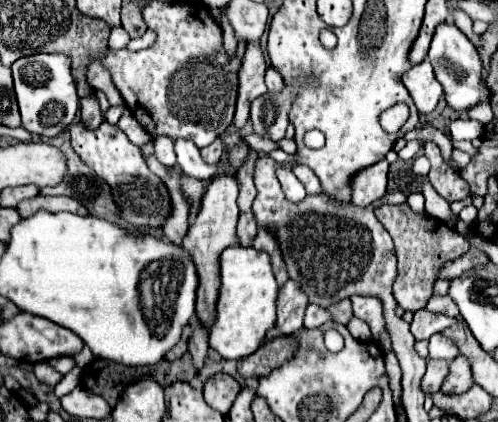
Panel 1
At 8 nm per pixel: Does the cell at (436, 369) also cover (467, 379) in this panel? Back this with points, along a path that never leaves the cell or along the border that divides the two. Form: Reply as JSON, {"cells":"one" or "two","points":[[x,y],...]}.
{"cells":"two","points":[[440,391],[441,384],[445,381],[445,378],[448,374],[450,361]]}

